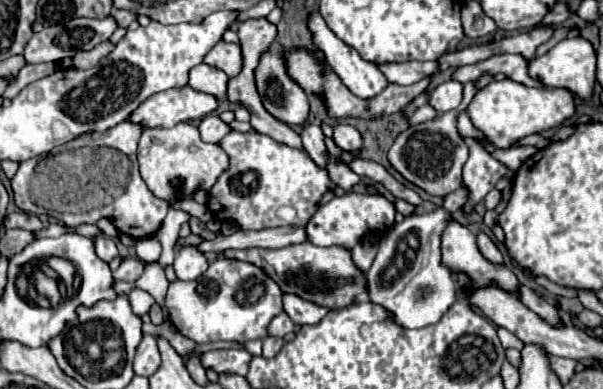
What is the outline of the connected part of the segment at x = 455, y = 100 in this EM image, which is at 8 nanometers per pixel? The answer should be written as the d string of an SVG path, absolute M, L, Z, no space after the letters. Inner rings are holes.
M447 81L441 83L429 97L429 105L437 111L437 113L447 113L459 107L463 99L463 83L459 81Z

